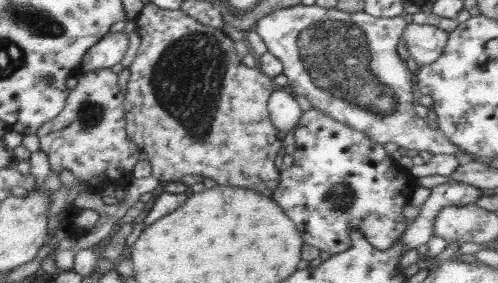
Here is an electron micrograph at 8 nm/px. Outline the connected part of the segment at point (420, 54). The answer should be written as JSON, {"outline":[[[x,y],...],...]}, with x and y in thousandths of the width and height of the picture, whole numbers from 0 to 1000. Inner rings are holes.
{"outline":[[[821,71],[807,131],[821,191],[843,240],[873,219],[888,194],[900,113],[871,88],[833,85]]]}

